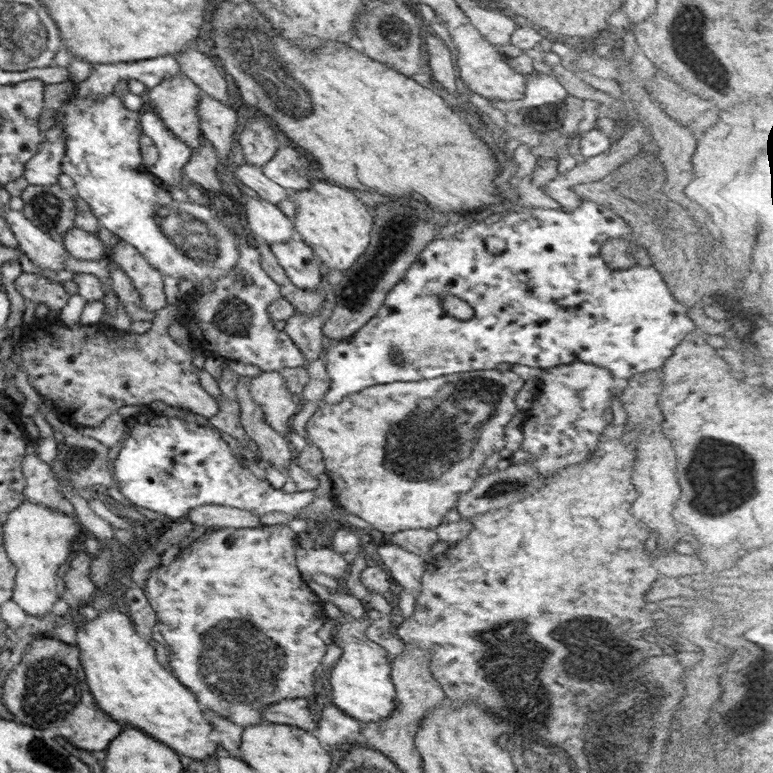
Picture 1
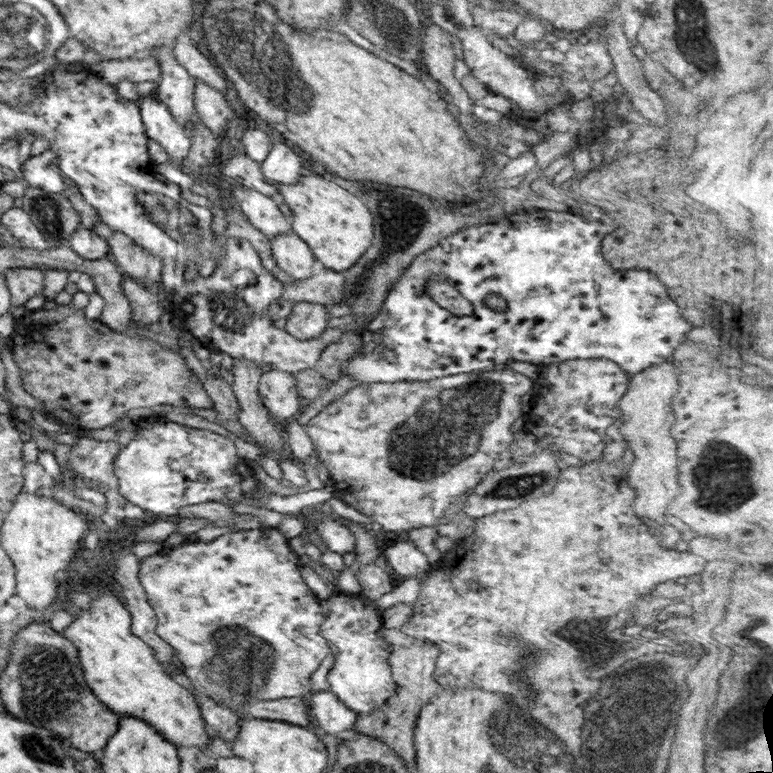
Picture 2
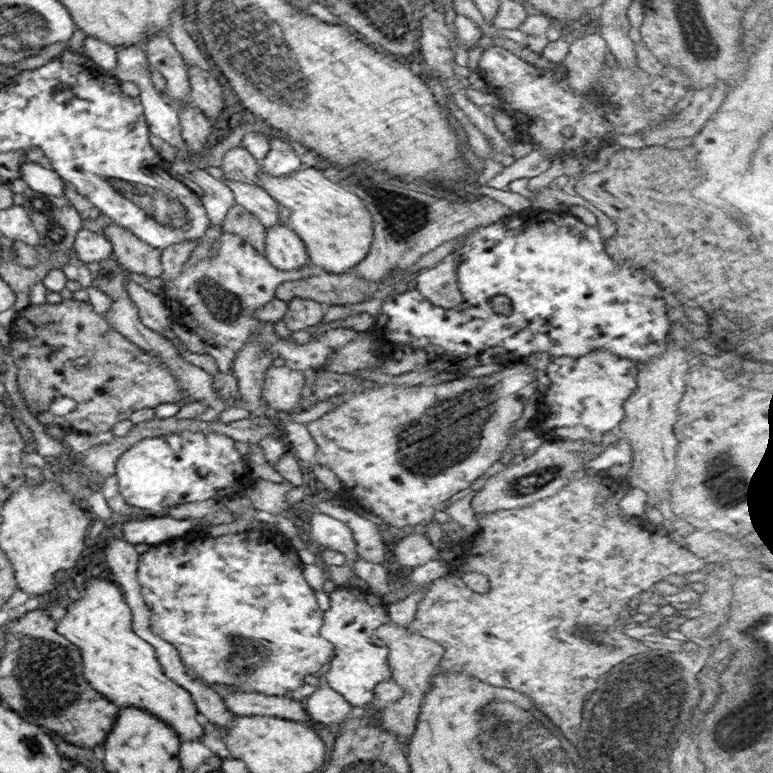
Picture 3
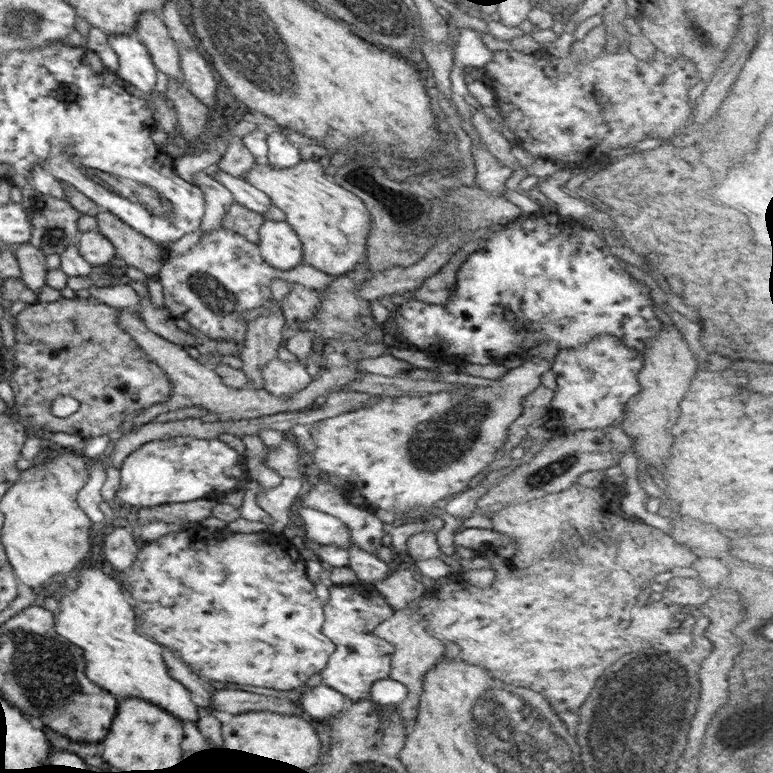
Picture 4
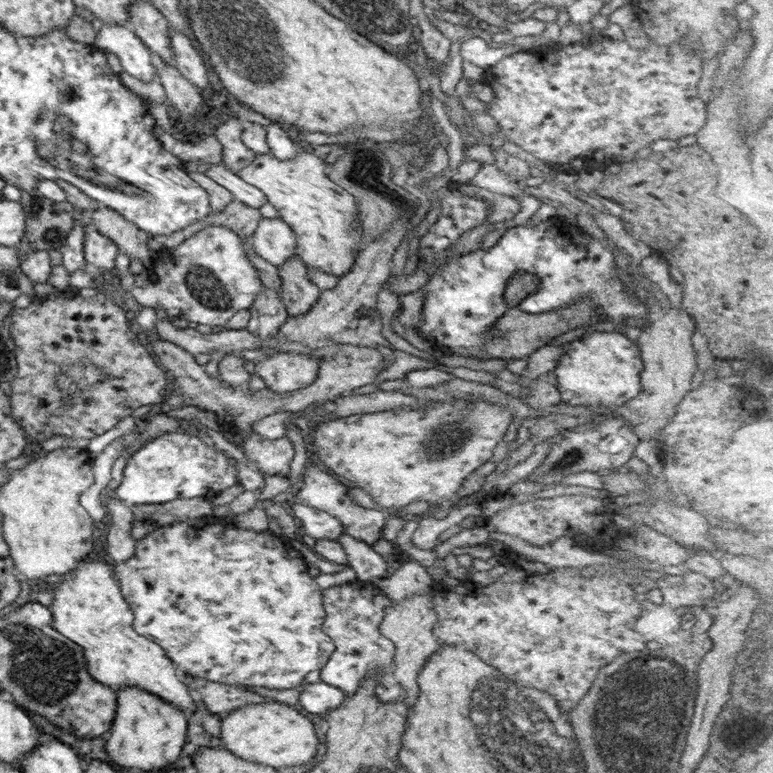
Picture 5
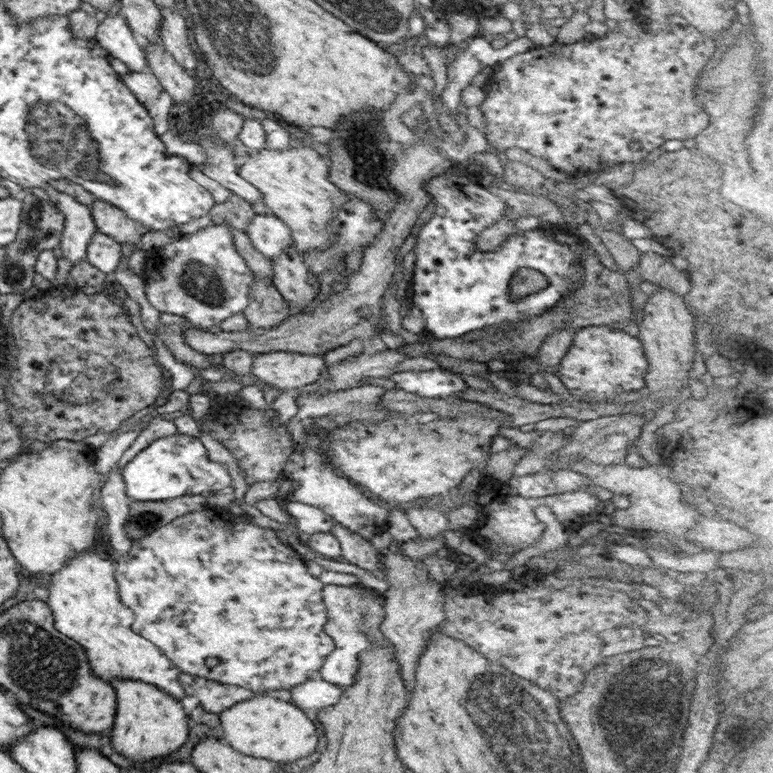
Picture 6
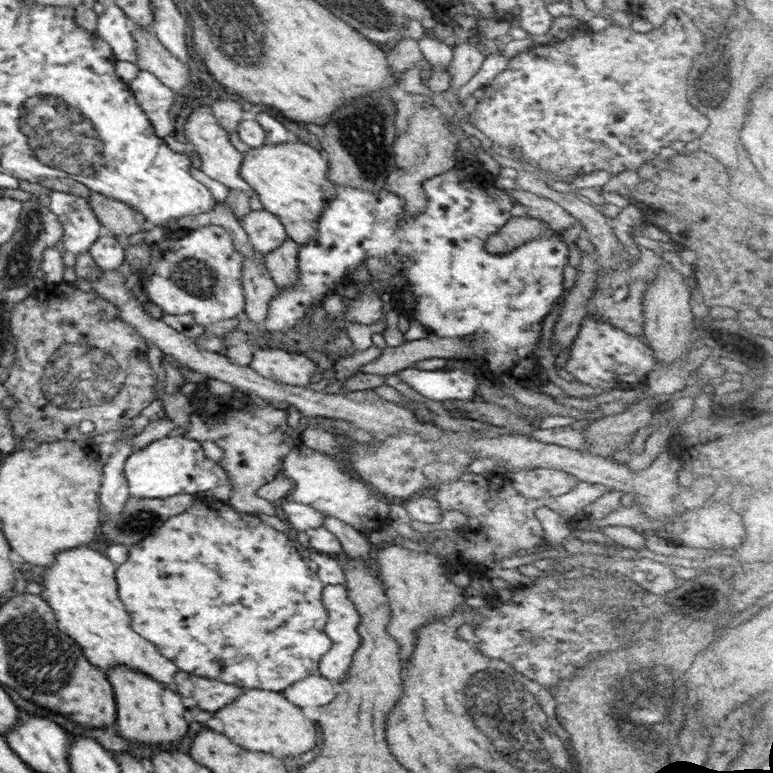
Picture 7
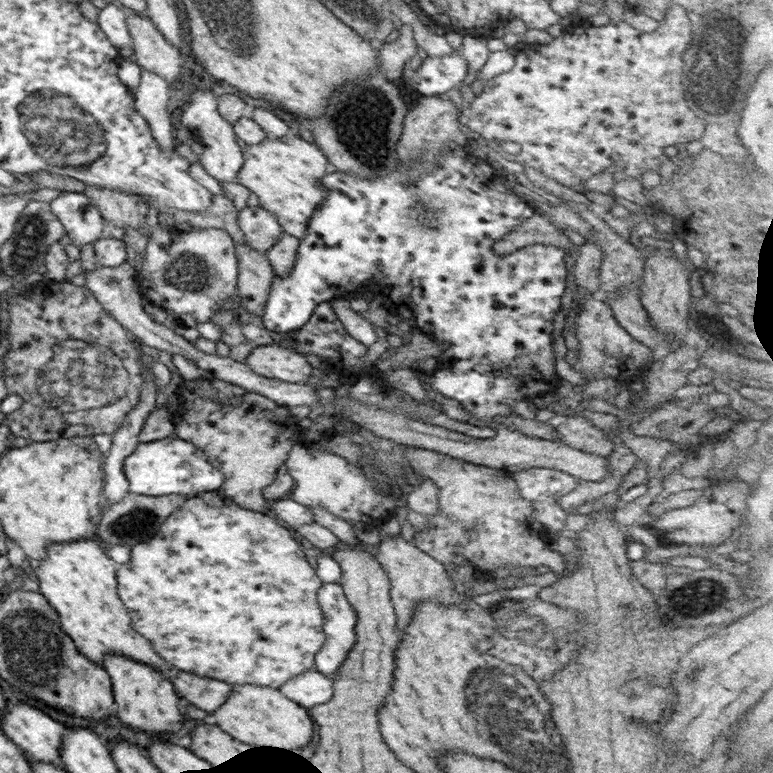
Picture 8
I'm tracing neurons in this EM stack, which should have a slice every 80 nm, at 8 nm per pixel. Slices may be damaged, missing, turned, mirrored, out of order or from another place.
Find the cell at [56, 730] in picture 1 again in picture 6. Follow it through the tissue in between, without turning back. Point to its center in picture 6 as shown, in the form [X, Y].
[48, 671]

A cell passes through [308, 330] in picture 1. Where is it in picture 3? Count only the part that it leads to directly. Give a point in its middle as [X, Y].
[303, 314]

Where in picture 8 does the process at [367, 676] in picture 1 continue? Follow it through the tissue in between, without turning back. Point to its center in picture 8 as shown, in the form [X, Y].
[340, 620]

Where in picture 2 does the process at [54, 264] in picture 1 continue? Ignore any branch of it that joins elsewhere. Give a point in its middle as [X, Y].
[17, 222]

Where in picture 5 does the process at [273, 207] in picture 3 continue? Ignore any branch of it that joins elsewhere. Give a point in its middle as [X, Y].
[243, 192]

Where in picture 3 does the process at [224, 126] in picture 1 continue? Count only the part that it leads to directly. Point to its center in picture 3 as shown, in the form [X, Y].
[206, 93]

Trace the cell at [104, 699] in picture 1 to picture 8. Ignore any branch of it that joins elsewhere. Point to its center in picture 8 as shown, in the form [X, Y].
[80, 582]

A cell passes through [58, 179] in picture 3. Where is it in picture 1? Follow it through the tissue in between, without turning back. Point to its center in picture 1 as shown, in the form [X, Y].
[44, 169]

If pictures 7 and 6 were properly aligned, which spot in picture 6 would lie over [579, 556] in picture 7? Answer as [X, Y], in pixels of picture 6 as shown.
[579, 556]

